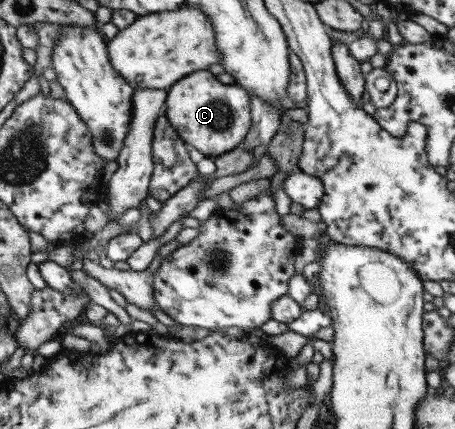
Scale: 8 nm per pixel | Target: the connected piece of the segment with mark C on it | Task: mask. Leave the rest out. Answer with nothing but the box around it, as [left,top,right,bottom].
[164,70,253,159]

